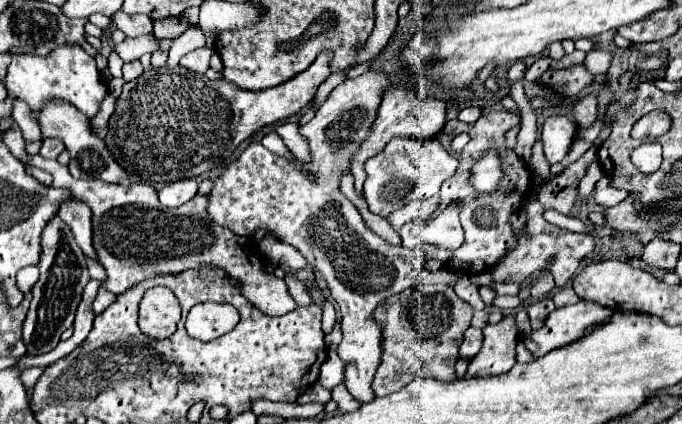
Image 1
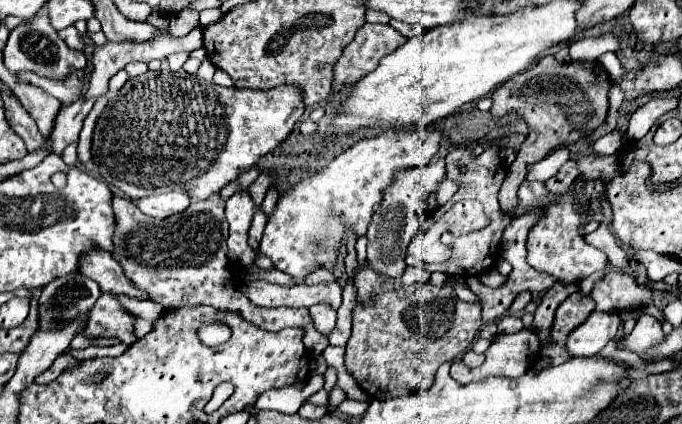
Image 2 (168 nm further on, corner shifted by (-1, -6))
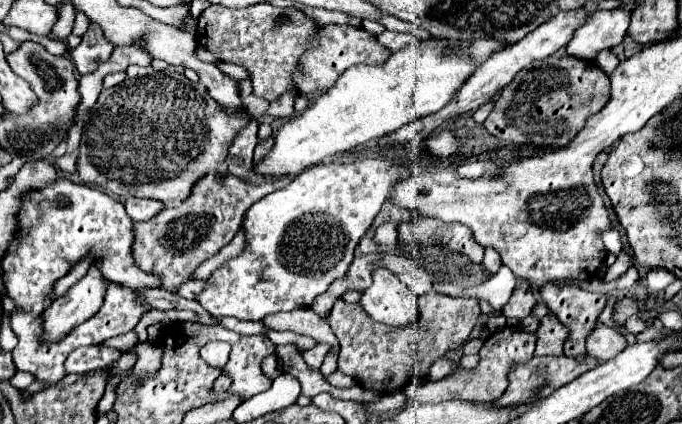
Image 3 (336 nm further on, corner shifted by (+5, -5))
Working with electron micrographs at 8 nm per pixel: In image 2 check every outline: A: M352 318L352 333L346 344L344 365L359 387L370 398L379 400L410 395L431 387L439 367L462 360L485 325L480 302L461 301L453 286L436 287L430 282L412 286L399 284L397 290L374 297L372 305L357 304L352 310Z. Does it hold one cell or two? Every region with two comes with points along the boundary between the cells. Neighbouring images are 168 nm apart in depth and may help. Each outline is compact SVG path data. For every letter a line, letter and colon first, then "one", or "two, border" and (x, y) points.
A: one

